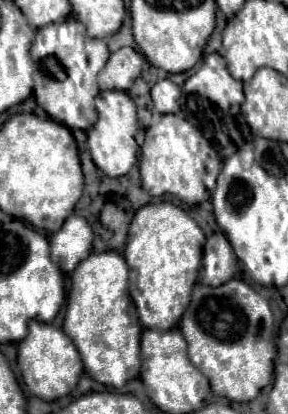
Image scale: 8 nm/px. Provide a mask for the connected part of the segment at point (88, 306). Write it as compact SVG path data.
M104 251L104 253L90 253L80 265L78 271L72 275L72 289L66 305L64 317L64 333L74 341L78 347L86 373L108 387L124 387L126 381L138 377L140 373L140 335L142 325L138 321L136 305L130 299L130 267L126 267L124 251Z

